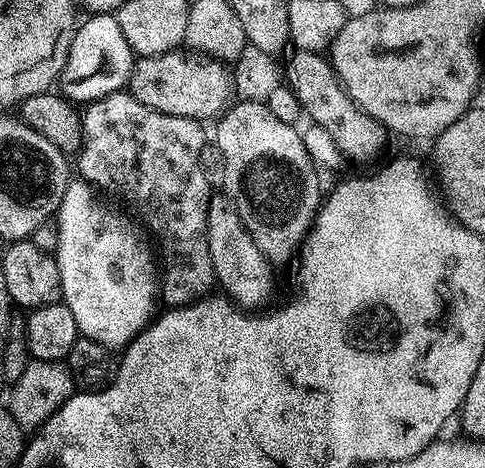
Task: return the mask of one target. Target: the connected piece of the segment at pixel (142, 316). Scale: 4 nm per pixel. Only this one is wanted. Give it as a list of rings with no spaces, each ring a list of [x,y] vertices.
[[[72,179],[66,185],[64,199],[58,208],[56,220],[60,239],[56,256],[60,267],[61,304],[72,311],[72,319],[76,319],[81,336],[100,343],[108,350],[121,351],[137,333],[143,333],[156,316],[154,308],[160,305],[160,269],[147,230],[129,212],[121,213],[105,205],[98,196],[99,190],[89,181]]]

